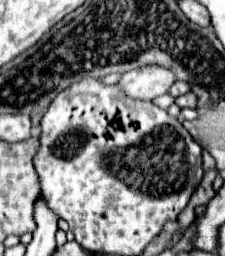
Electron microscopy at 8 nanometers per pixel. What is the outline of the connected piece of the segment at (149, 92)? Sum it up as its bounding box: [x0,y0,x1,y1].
[117,65,175,101]

